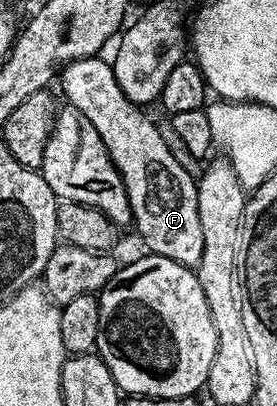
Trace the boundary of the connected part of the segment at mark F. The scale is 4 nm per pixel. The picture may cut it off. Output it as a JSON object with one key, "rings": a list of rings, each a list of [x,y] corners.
{"rings":[[[90,57],[88,59],[73,60],[61,69],[58,83],[62,86],[62,92],[75,111],[81,112],[96,128],[104,142],[105,149],[113,160],[122,181],[125,184],[126,193],[129,196],[129,206],[133,227],[136,226],[143,242],[153,255],[172,258],[173,261],[192,268],[195,267],[200,255],[203,254],[204,236],[201,233],[199,198],[197,181],[188,176],[181,165],[175,161],[167,145],[158,133],[158,125],[150,120],[139,105],[132,103],[120,90],[116,82],[113,65],[103,57]]]}

